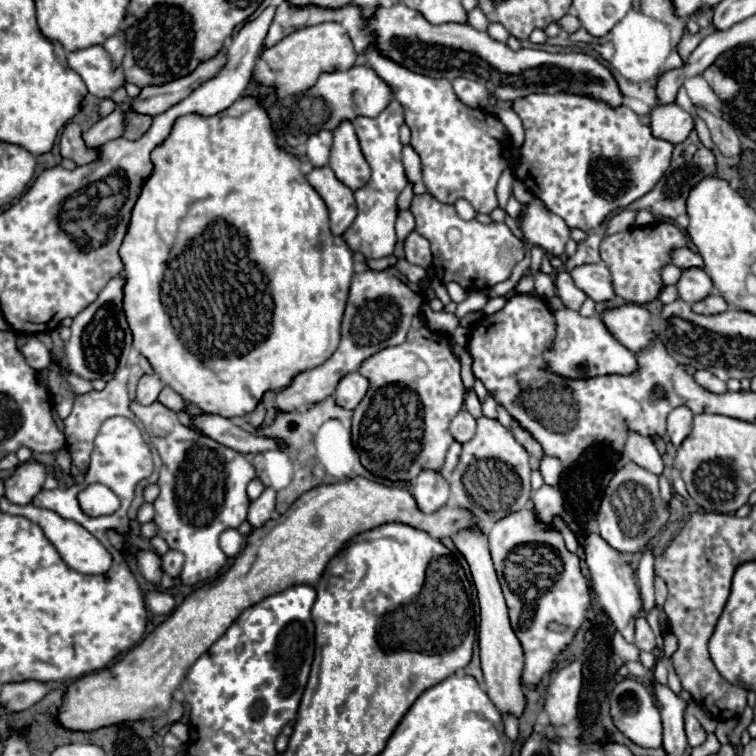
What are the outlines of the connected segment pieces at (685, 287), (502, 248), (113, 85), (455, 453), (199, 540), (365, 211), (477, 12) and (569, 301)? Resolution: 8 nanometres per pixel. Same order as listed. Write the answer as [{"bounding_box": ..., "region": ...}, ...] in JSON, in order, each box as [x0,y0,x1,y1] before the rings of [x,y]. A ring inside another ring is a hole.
[{"bounding_box":[676,268,714,304],"region":[[[698,268],[684,270],[676,288],[678,288],[680,298],[688,304],[704,300],[706,296],[710,296],[714,292],[714,284],[708,278],[708,274],[704,270],[698,270]]]},{"bounding_box":[410,192,524,290],"region":[[[428,192],[422,196],[414,196],[410,212],[416,218],[416,232],[424,236],[432,246],[432,270],[442,284],[458,282],[462,288],[468,290],[486,290],[488,286],[508,280],[516,262],[524,258],[522,242],[510,232],[504,222],[466,222],[456,214],[452,204],[442,204]]]},{"bounding_box":[68,46,124,98],"region":[[[90,46],[68,54],[68,66],[80,74],[90,94],[110,98],[112,92],[124,86],[122,68],[114,66],[110,54],[102,46]]]},{"bounding_box":[444,442,462,476],"region":[[[454,442],[452,446],[450,446],[450,450],[448,450],[448,456],[446,456],[446,464],[444,464],[444,474],[448,476],[454,468],[456,468],[456,464],[458,464],[458,458],[460,458],[460,450],[462,450],[462,446],[458,444],[458,442]]]},{"bounding_box":[130,400,257,586],"region":[[[132,400],[130,410],[144,424],[162,458],[158,480],[160,496],[154,502],[154,522],[168,546],[186,556],[180,580],[190,586],[212,580],[226,564],[226,554],[220,550],[218,538],[224,530],[236,528],[246,520],[250,504],[246,486],[254,476],[257,477],[256,470],[240,452],[182,426],[176,412],[168,410],[160,402],[142,406]],[[176,430],[182,430],[184,436],[178,436]]]},{"bounding_box":[344,100,408,260],"region":[[[392,100],[384,112],[380,112],[376,118],[356,118],[354,122],[356,136],[360,140],[362,154],[366,162],[372,168],[372,176],[366,186],[354,192],[356,204],[358,204],[358,216],[352,222],[352,226],[344,232],[346,244],[354,252],[362,252],[366,260],[370,258],[384,258],[390,256],[396,244],[396,232],[394,232],[394,222],[398,216],[396,208],[396,198],[408,184],[404,166],[402,166],[402,144],[400,144],[400,126],[404,124],[404,112],[402,106]]]},{"bounding_box":[468,6,488,30],"region":[[[476,6],[470,14],[468,14],[468,24],[472,26],[472,28],[476,28],[476,30],[486,30],[488,28],[488,18],[484,16],[484,12]]]},{"bounding_box":[556,272,586,310],"region":[[[558,272],[556,292],[558,292],[558,298],[572,310],[580,310],[580,306],[586,300],[586,294],[574,284],[574,280],[572,280],[572,276],[568,272]]]}]

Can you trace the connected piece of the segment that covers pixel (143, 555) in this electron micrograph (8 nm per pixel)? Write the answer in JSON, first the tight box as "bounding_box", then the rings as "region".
{"bounding_box":[136,550,162,584],"region":[[[144,550],[144,552],[138,552],[136,556],[138,560],[138,566],[140,566],[140,574],[152,582],[152,584],[160,584],[160,578],[162,578],[162,566],[160,566],[160,556],[152,550]]]}

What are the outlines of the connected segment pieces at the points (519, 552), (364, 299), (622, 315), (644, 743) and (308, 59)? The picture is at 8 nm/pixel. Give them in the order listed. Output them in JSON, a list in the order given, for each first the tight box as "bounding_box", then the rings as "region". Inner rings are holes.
[{"bounding_box":[488,506,590,686],"region":[[[530,506],[498,520],[488,538],[492,562],[508,604],[510,624],[524,650],[522,686],[536,686],[582,626],[590,604],[590,586],[580,572],[578,556],[566,550],[562,534],[538,524]],[[552,622],[562,624],[566,630],[552,630]]]},{"bounding_box":[276,270,424,412],"region":[[[366,270],[362,274],[354,274],[346,304],[346,314],[342,320],[342,340],[338,350],[324,364],[300,372],[298,376],[294,376],[290,386],[278,390],[276,408],[280,412],[294,412],[300,406],[316,404],[328,398],[336,390],[340,378],[344,378],[350,372],[356,372],[366,358],[370,358],[378,350],[402,344],[406,340],[410,322],[420,312],[422,302],[424,302],[422,296],[416,290],[412,290],[408,284],[404,284],[392,270],[384,272]]]},{"bounding_box":[602,304,656,352],"region":[[[624,304],[620,308],[606,310],[602,314],[602,322],[614,334],[614,338],[632,352],[642,352],[656,340],[652,316],[646,306]]]},{"bounding_box":[610,678,662,748],"region":[[[624,678],[614,686],[614,692],[610,696],[610,714],[614,726],[630,738],[634,744],[642,748],[660,748],[662,746],[662,724],[660,724],[660,712],[654,704],[652,694],[636,680]]]},{"bounding_box":[254,22,356,98],"region":[[[322,22],[310,28],[292,32],[280,44],[264,50],[256,62],[254,80],[266,86],[276,86],[278,96],[284,98],[284,96],[292,96],[312,88],[322,72],[346,70],[346,68],[352,68],[354,62],[356,62],[356,50],[352,46],[348,32],[342,28],[342,24]]]}]

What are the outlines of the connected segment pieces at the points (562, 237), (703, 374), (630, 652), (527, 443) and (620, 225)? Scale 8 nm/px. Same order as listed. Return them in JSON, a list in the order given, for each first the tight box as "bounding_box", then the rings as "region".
[{"bounding_box":[518,198,570,256],"region":[[[534,198],[534,202],[524,208],[518,224],[532,246],[540,246],[552,256],[564,254],[564,246],[570,240],[570,228],[538,198]]]},{"bounding_box":[694,370,726,394],"region":[[[698,370],[698,372],[694,374],[694,380],[696,380],[702,388],[706,388],[706,390],[710,390],[710,392],[714,392],[714,394],[724,394],[724,392],[726,392],[726,382],[718,380],[712,372]]]},{"bounding_box":[614,632,640,662],"region":[[[616,632],[614,636],[614,650],[620,656],[622,662],[630,662],[630,660],[638,660],[640,658],[640,650],[634,644],[628,644],[620,632]]]},{"bounding_box":[512,420,544,458],"region":[[[512,420],[512,428],[514,428],[514,438],[526,448],[528,454],[532,454],[532,456],[536,456],[536,458],[542,458],[542,456],[544,456],[542,446],[540,446],[540,444],[538,444],[526,430],[522,430],[522,428],[518,426],[516,420]]]},{"bounding_box":[608,210,636,234],"region":[[[622,210],[618,212],[610,222],[608,222],[608,234],[616,234],[616,232],[622,232],[622,230],[628,230],[634,226],[634,218],[636,218],[636,212],[634,210]]]}]

